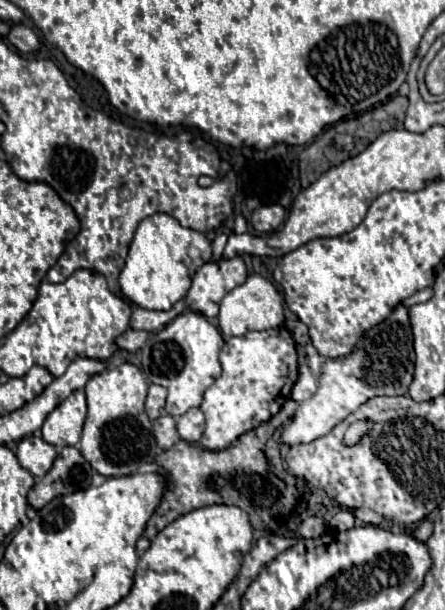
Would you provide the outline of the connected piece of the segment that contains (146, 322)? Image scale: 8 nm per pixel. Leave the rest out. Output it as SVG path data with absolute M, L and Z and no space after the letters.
M135 307L133 315L131 315L131 327L133 329L145 329L145 331L159 331L161 327L165 327L175 317L177 317L177 313L173 309L169 309L169 311L149 311L149 309Z

